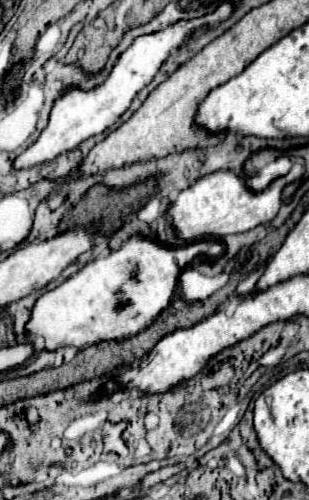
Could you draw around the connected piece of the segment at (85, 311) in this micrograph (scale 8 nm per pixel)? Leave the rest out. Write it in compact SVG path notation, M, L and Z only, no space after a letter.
M133 236L107 258L97 258L89 262L85 268L81 268L75 276L59 284L55 290L45 292L31 312L31 320L27 324L27 338L35 344L37 350L57 350L63 346L79 348L99 340L123 340L135 336L137 332L151 326L151 322L169 306L169 300L177 288L177 276L183 268L193 264L193 260L199 260L201 254L205 254L207 258L219 258L223 254L223 244L219 240L199 240L195 244L179 248L163 248L155 240Z

